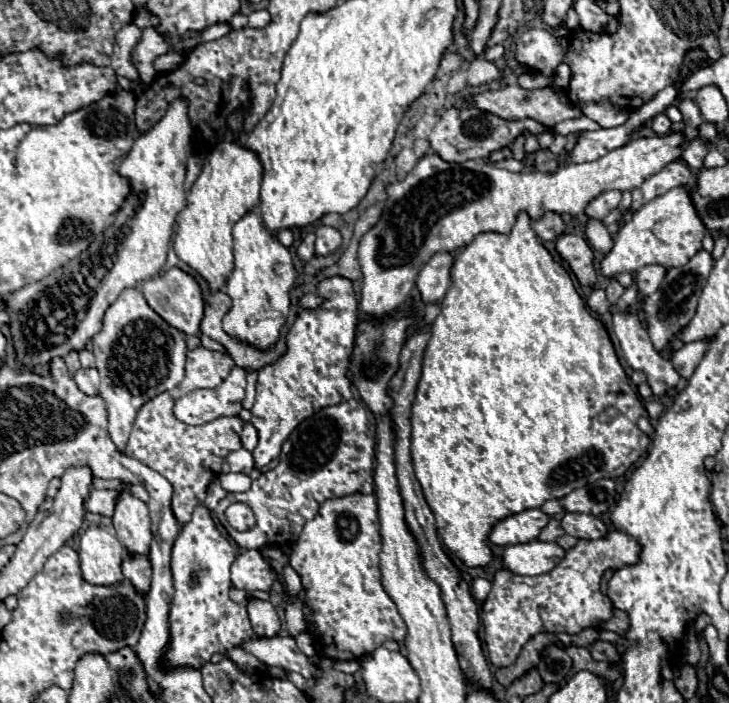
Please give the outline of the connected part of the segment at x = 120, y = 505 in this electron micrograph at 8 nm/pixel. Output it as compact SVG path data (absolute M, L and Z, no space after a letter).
M122 481L122 489L118 491L118 499L116 499L116 509L114 509L114 529L116 529L116 537L120 539L120 543L126 547L128 553L148 553L150 541L152 541L152 533L150 533L150 513L148 513L148 505L144 501L140 501L138 497L132 495L130 491L130 483Z

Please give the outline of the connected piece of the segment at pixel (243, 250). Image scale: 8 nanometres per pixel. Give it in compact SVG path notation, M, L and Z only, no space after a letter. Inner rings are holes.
M250 211L242 217L234 229L234 271L228 277L226 293L232 299L232 307L222 319L224 331L248 343L260 351L268 351L280 339L280 329L286 325L290 313L290 291L296 285L298 273L292 263L290 251L278 243L274 235L264 227L260 213Z

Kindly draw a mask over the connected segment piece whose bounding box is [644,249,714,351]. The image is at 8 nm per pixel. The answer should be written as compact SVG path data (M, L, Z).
M700 249L688 263L686 267L672 267L668 269L660 289L654 295L648 295L644 301L644 311L646 311L646 321L648 321L648 335L650 341L654 345L656 351L662 351L664 345L668 343L668 339L684 329L690 319L696 313L696 303L698 303L698 295L702 293L702 287L706 285L706 279L712 271L712 255L704 249Z

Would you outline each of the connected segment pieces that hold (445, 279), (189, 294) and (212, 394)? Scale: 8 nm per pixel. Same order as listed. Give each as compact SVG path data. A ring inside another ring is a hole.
M438 253L420 269L416 287L424 303L444 299L446 291L450 289L450 267L452 265L454 265L452 253Z
M168 269L166 273L154 277L154 279L148 279L142 283L142 293L148 301L148 305L172 327L176 327L178 331L186 333L186 335L200 335L200 319L202 319L202 313L204 313L204 301L202 301L202 293L200 293L200 287L198 283L186 275L184 271L180 269Z
M234 367L216 389L198 389L174 403L174 415L186 425L210 423L218 417L236 417L242 411L246 371Z

